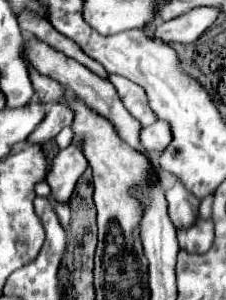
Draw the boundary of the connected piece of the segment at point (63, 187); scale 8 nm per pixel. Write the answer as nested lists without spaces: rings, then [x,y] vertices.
[[[74,141],[70,147],[62,149],[52,161],[50,173],[46,177],[52,189],[52,197],[56,201],[66,203],[74,191],[76,181],[84,171],[86,171],[86,157],[82,153],[82,143]]]

